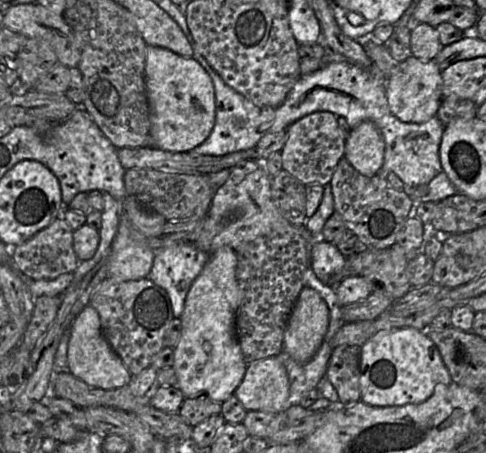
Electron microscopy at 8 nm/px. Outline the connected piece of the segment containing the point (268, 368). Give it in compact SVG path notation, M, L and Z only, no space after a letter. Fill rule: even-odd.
M277 356L247 365L242 382L234 394L247 411L278 414L291 405L286 368Z

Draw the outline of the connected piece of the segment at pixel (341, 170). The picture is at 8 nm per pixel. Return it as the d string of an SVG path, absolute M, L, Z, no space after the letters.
M343 157L336 166L330 186L334 199L334 212L341 215L347 227L367 245L386 249L396 242L399 231L411 216L413 201L403 190L391 188L385 179L359 173Z

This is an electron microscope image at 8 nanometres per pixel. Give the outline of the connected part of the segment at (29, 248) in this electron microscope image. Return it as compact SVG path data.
M63 217L35 234L25 243L12 248L12 259L18 270L33 280L54 280L65 273L74 273L79 259L73 248L73 230Z

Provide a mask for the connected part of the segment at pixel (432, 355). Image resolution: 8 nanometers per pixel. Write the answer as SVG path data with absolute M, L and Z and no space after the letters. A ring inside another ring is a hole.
M398 328L381 331L367 340L360 349L360 401L376 407L416 404L427 400L441 384L450 384L452 379L441 354L425 330Z

